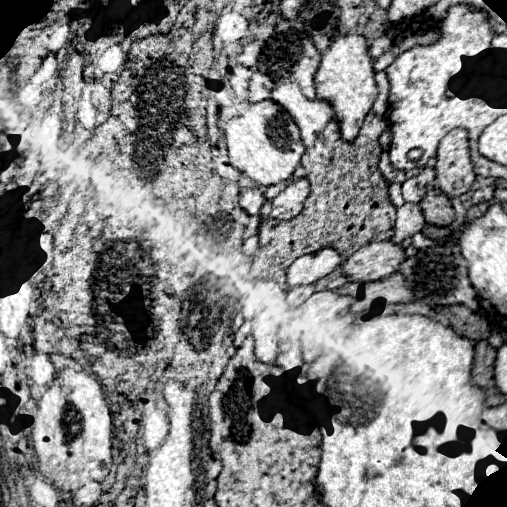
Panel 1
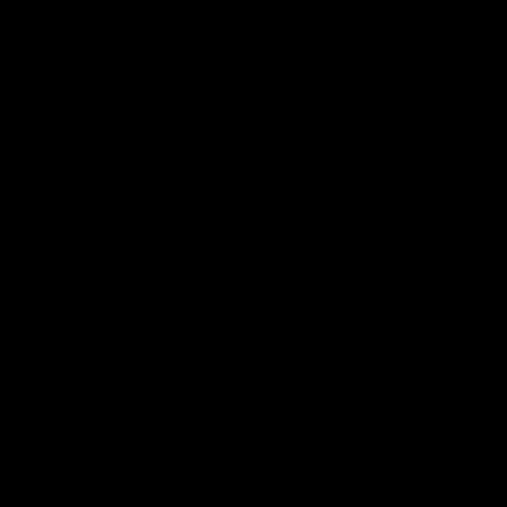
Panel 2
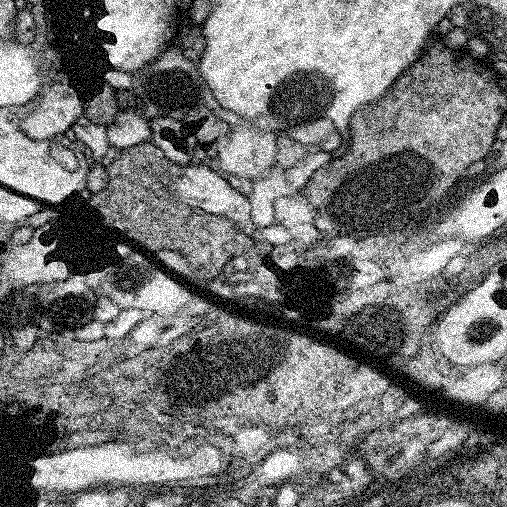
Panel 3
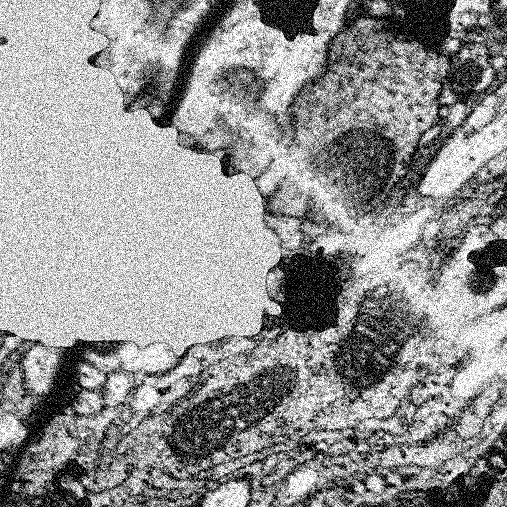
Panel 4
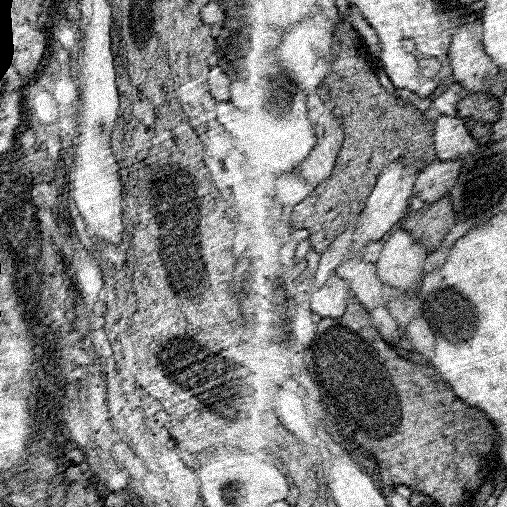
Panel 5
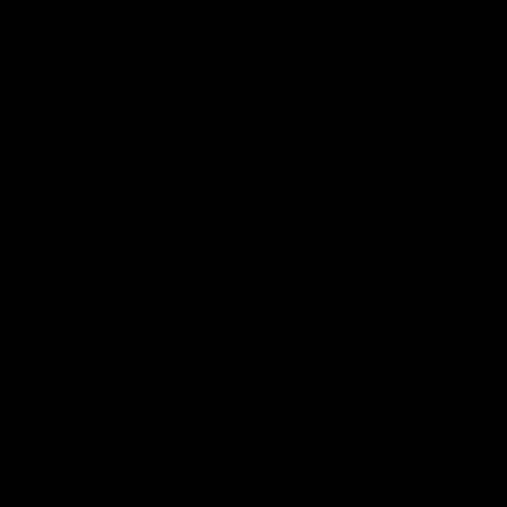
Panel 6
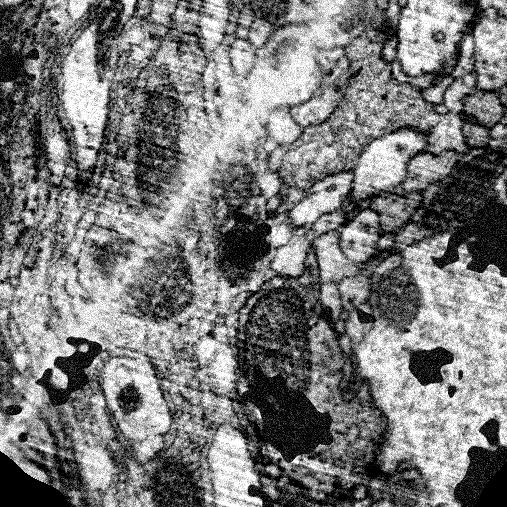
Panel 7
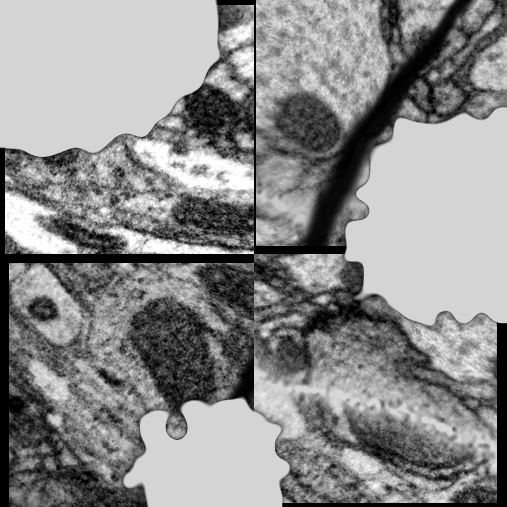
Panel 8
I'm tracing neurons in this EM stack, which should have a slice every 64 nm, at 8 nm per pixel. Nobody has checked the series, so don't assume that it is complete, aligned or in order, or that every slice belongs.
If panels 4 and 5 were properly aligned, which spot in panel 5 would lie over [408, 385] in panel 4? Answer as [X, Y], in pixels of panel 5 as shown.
[158, 396]

